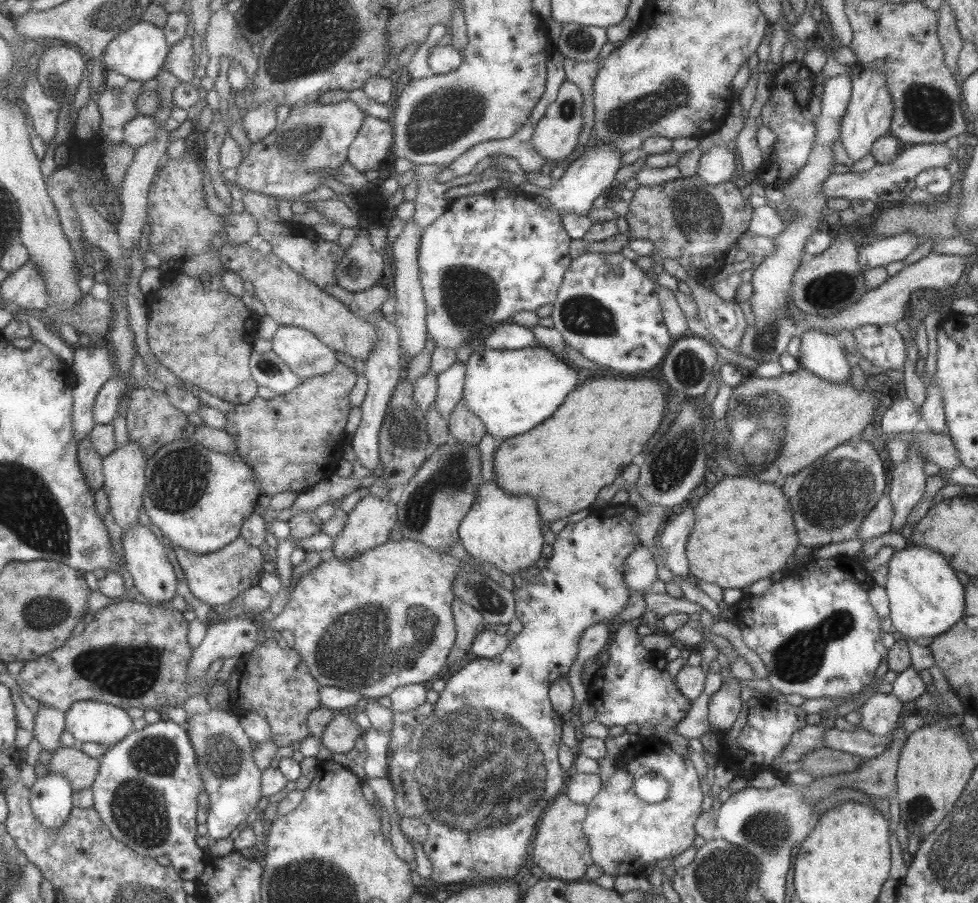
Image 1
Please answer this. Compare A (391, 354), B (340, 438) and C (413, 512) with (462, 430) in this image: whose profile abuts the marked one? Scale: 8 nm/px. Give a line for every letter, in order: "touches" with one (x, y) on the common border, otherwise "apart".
A: apart
B: apart
C: touches (458, 441)

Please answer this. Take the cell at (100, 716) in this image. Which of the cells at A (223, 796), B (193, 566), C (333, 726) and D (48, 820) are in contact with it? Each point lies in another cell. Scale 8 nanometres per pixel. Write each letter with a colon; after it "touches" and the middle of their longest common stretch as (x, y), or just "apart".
A: apart
B: apart
C: apart
D: apart

